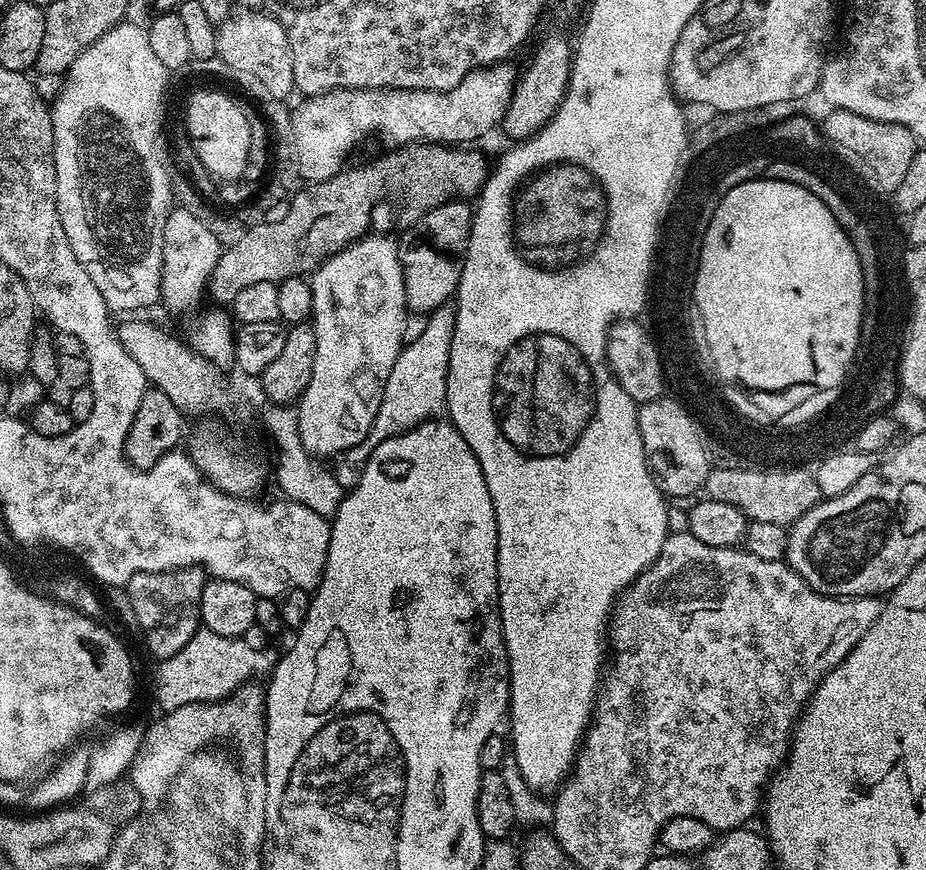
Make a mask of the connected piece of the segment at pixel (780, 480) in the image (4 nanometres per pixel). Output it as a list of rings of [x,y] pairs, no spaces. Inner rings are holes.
[[[717,472],[709,480],[713,500],[730,502],[738,506],[749,521],[774,522],[791,526],[802,514],[806,514],[820,501],[816,499],[816,485],[802,472],[773,473],[773,476],[760,472]]]

